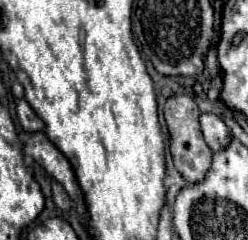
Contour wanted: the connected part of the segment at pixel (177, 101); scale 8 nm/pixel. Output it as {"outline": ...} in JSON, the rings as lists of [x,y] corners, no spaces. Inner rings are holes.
{"outline":[[[173,95],[165,103],[165,121],[171,135],[171,157],[175,163],[175,169],[185,177],[187,183],[197,183],[205,177],[207,169],[211,167],[211,155],[213,151],[203,139],[201,127],[199,127],[199,107],[197,103],[187,95]]]}

